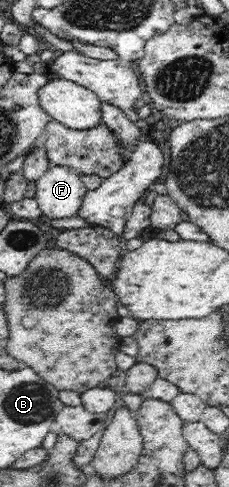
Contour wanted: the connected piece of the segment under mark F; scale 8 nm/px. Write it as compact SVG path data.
M52 165L35 184L40 211L52 219L74 217L88 191L79 173L68 166Z

